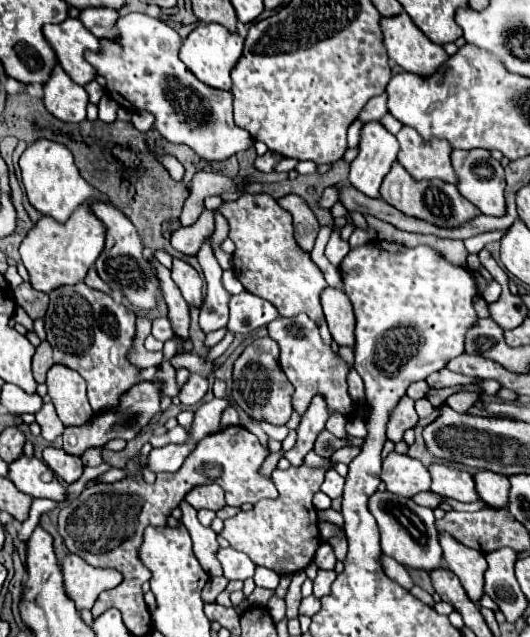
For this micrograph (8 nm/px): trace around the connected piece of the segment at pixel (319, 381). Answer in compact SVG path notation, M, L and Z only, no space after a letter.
M293 316L293 318L277 318L273 320L269 326L269 336L279 344L281 354L279 354L279 366L285 372L285 376L289 378L289 382L295 386L295 394L293 394L293 408L303 414L311 402L311 398L315 394L323 394L329 406L329 412L343 412L345 416L351 414L353 408L353 400L347 394L347 372L349 366L341 360L341 356L337 352L333 352L331 348L327 348L321 342L319 336L319 328L317 324L305 316Z

